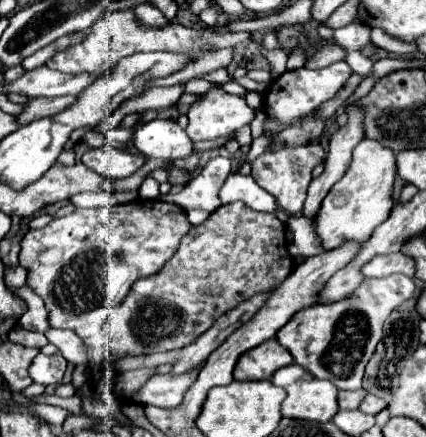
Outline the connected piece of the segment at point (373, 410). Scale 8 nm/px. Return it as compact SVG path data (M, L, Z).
M367 394L365 396L365 400L361 402L361 406L359 406L359 410L363 410L363 412L367 412L367 414L379 414L381 410L385 410L387 408L387 402L385 400L381 400L381 398L377 398L377 396L373 396L373 394Z

